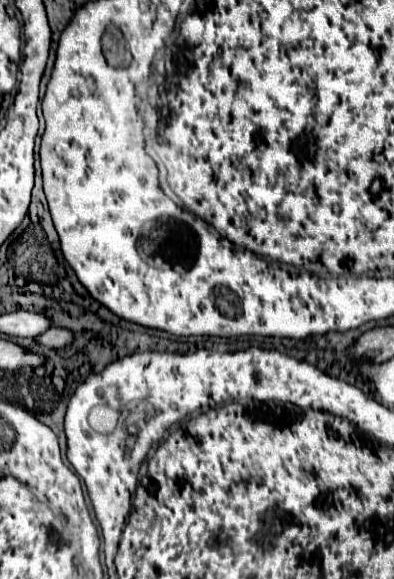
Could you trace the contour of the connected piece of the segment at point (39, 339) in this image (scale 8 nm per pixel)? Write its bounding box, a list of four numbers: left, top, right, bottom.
[35,328,71,348]

